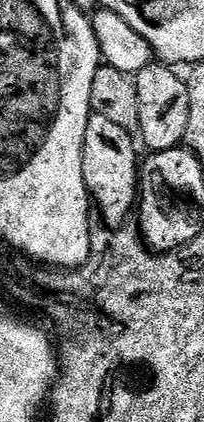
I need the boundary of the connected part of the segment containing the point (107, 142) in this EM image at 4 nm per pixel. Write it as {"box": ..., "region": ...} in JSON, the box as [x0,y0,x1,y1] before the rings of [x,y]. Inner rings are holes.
{"box":[83,114,141,229],"region":[[[92,114],[85,125],[85,141],[83,142],[83,176],[88,196],[97,208],[106,226],[115,229],[126,224],[132,218],[139,198],[139,169],[141,155],[135,152],[136,140],[132,132],[121,129],[113,121]]]}

